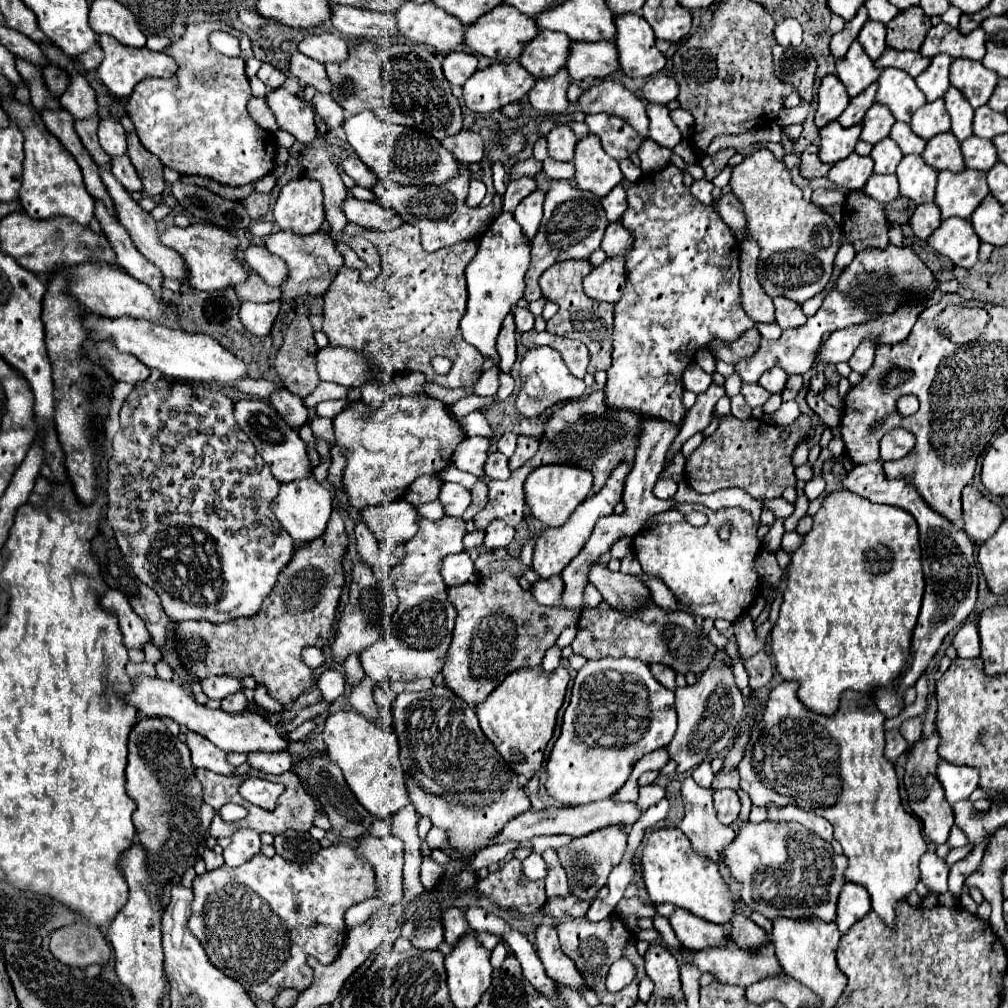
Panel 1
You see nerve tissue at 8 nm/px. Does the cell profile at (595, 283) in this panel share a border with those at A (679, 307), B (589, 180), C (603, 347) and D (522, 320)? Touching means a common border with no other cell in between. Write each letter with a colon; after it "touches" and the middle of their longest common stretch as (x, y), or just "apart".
A: touches (624, 280)
B: apart
C: touches (589, 296)
D: apart

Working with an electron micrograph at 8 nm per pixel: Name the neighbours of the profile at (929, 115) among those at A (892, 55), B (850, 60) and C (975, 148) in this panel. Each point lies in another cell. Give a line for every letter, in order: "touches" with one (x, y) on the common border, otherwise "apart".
A: apart
B: apart
C: apart

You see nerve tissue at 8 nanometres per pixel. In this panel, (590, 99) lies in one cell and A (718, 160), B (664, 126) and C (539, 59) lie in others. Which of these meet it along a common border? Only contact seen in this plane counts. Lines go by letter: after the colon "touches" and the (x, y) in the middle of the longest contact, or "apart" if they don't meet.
A: apart
B: touches (648, 119)
C: apart

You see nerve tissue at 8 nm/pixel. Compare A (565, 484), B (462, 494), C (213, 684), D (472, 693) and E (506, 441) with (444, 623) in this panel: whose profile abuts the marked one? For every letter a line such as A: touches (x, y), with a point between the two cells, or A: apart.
A: apart
B: touches (454, 515)
C: apart
D: touches (453, 627)
E: apart

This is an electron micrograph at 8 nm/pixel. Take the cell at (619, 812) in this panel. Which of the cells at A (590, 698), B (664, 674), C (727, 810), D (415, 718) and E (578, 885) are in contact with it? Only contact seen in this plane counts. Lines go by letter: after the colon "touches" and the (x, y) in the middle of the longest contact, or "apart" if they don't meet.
A: touches (587, 803)
B: apart
C: apart
D: touches (507, 823)
E: touches (599, 829)

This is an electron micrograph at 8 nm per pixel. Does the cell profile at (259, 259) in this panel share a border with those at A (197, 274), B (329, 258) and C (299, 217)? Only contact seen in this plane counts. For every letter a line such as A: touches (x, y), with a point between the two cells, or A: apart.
A: touches (244, 260)
B: touches (279, 258)
C: apart

